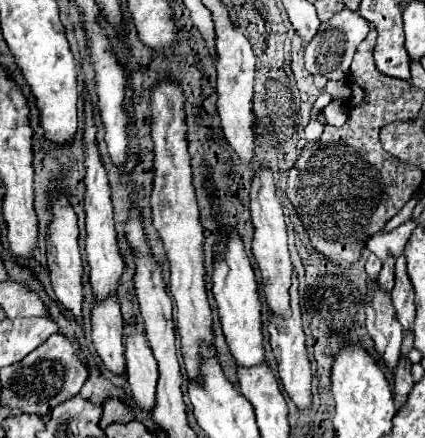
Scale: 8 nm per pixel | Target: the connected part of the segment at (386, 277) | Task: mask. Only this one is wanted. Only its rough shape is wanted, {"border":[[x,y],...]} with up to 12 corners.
{"border":[[390,256],[384,260],[380,276],[380,286],[386,292],[394,288],[394,262]]}

